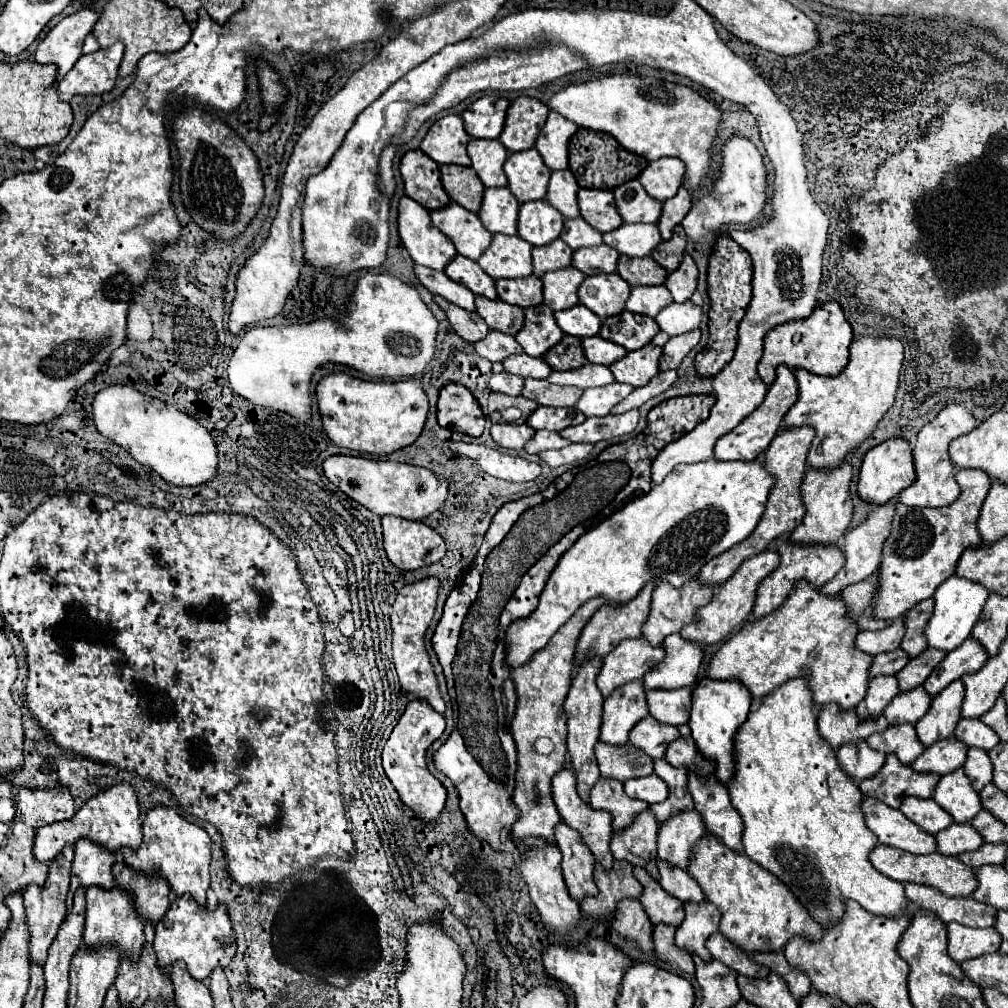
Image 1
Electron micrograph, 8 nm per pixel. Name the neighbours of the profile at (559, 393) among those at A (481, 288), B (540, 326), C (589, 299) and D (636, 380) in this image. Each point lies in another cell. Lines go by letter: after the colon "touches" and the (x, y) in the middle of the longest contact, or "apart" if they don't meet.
A: apart
B: apart
C: apart
D: apart

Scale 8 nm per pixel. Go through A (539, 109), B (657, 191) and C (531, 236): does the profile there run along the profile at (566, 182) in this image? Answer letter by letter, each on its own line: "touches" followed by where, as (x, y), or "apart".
A: apart
B: apart
C: touches (554, 207)

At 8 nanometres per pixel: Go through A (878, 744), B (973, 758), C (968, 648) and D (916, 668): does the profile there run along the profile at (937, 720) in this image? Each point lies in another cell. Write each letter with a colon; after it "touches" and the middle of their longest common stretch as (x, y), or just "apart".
A: touches (918, 737)
B: apart
C: touches (946, 687)
D: apart

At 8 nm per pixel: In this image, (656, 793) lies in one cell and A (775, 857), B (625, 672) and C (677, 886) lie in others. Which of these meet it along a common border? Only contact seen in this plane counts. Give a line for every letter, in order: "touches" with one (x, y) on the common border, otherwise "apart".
A: apart
B: apart
C: apart

